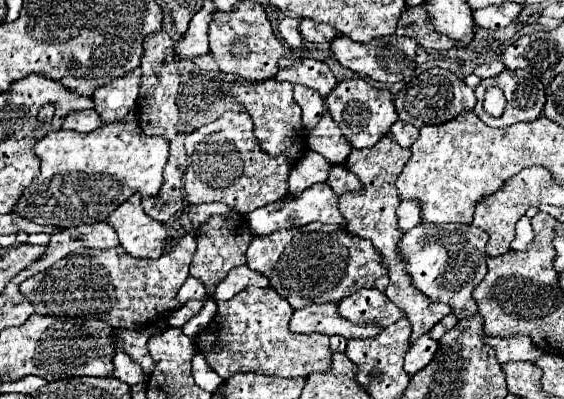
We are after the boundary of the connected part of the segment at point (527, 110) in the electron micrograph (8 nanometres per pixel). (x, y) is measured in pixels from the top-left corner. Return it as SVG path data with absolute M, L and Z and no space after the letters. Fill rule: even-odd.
M504 70L496 78L482 80L474 92L476 92L476 100L478 100L474 112L484 124L488 124L492 128L536 120L542 114L544 100L546 100L542 82L524 70ZM490 86L498 86L506 96L508 106L506 106L506 112L502 118L492 118L482 108L484 94Z

